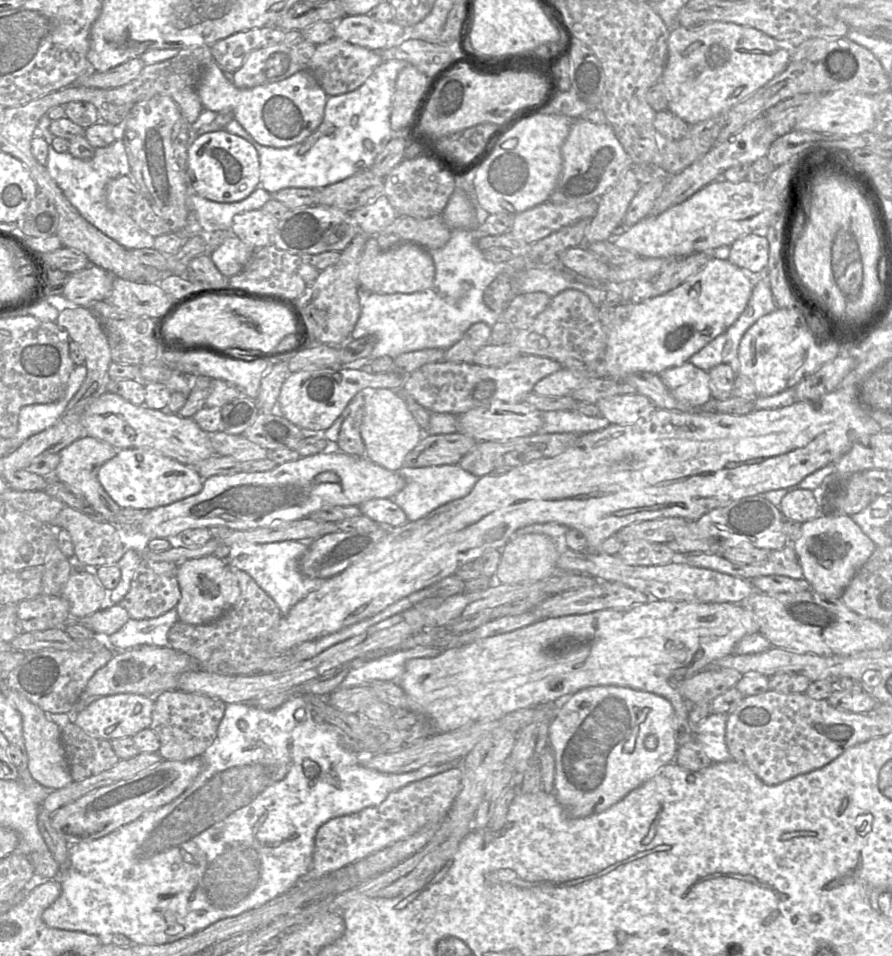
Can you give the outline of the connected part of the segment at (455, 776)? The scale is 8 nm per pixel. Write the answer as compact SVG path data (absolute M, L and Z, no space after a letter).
M459 766L390 793L379 805L357 813L335 817L321 825L315 835L312 865L303 879L319 879L406 839L425 826L441 823L459 793L462 769Z

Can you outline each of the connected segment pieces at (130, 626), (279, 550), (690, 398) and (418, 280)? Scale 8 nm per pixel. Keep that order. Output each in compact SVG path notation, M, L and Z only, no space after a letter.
M174 607L155 618L130 618L117 632L104 639L115 652L140 645L168 647L168 632L177 621L178 614Z
M281 541L272 543L235 543L225 559L229 567L235 567L248 573L277 604L282 615L309 593L319 589L326 579L310 578L301 573L299 561L308 549L309 542Z
M689 361L679 367L664 370L659 374L660 378L669 389L670 393L680 402L692 408L703 409L709 407L712 395L710 389L710 377L708 372L697 368Z
M375 236L368 237L358 270L359 287L378 294L413 293L432 288L435 264L430 251L413 242L401 243L383 250Z

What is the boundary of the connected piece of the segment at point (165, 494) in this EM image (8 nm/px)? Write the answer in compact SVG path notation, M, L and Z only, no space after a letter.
M149 448L117 449L118 453L98 471L98 480L122 509L151 510L199 493L203 479L193 468Z

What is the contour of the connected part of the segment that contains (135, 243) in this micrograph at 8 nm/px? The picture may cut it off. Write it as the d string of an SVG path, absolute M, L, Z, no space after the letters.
M44 115L37 126L37 135L43 137L48 144L48 158L46 168L64 193L69 202L90 224L102 233L116 241L128 250L154 248L155 237L141 229L132 218L126 214L118 214L107 204L107 185L119 176L119 162L117 161L112 144L108 147L95 148L95 154L90 160L73 157L69 152L59 153L53 145L53 134L49 130L52 120Z

